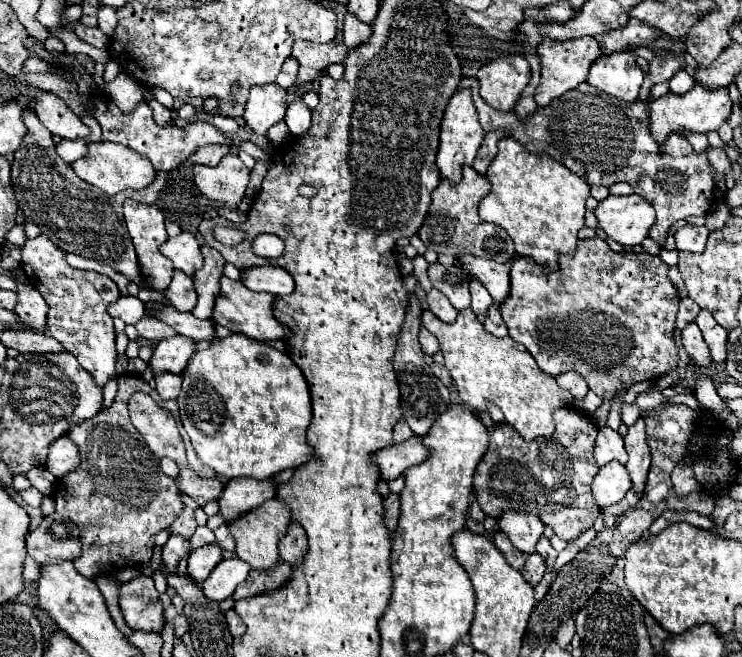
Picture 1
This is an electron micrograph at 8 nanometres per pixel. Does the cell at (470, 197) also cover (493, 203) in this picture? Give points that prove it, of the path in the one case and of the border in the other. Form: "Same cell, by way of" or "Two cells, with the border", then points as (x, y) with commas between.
Two cells, with the border (485, 175), (491, 183), (491, 191), (479, 204), (479, 216), (485, 222), (499, 225), (502, 229), (506, 230), (506, 233), (514, 242), (516, 257)

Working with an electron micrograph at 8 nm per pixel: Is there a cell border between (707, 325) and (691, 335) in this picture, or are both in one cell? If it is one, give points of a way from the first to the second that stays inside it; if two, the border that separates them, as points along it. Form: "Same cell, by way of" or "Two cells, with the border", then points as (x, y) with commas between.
Two cells, with the border (695, 322), (700, 331), (702, 331), (704, 341), (709, 349), (709, 358), (711, 358), (714, 365)

